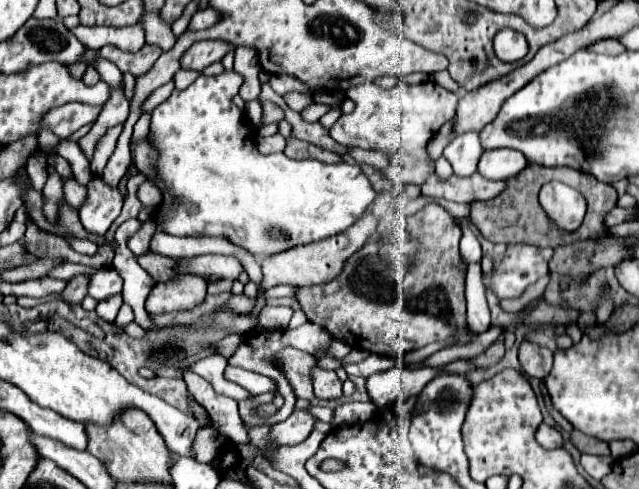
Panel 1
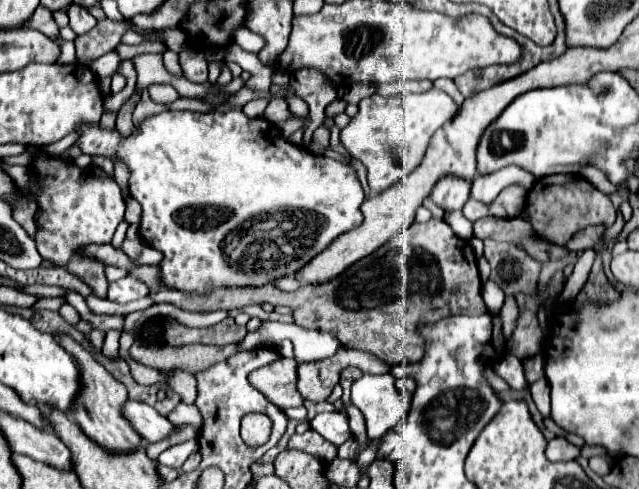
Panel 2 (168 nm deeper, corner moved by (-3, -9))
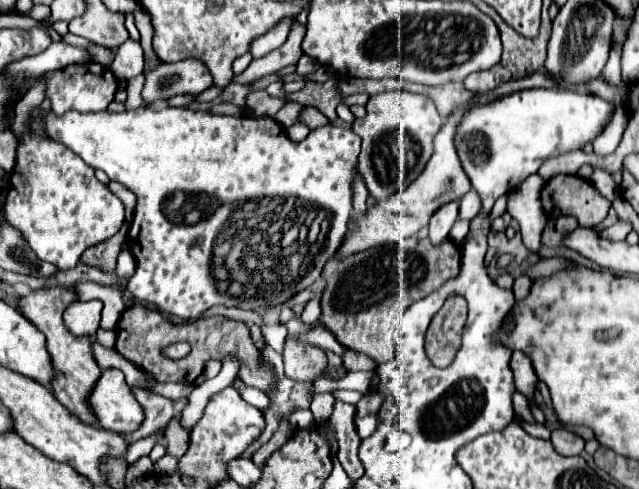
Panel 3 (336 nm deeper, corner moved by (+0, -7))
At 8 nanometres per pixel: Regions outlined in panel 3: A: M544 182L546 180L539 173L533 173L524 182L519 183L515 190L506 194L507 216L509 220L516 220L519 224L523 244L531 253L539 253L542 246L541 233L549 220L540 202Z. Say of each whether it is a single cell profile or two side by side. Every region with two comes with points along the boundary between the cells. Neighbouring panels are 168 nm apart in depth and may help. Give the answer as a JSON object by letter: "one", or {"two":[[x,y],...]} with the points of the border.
{"A":"one"}

